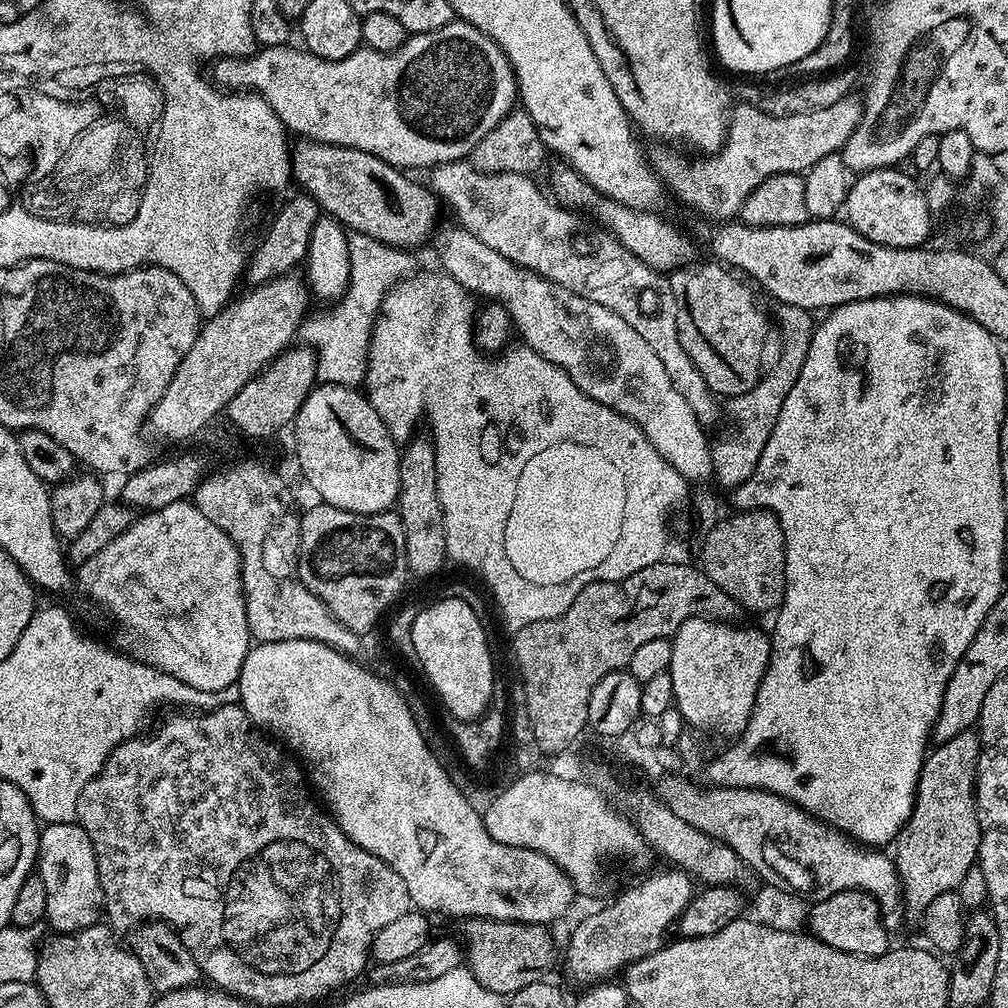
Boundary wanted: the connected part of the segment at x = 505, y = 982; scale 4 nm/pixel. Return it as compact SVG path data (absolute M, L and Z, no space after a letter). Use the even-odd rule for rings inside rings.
M468 918L463 921L464 938L462 937L463 947L466 949L466 967L468 971L474 974L474 978L478 978L478 982L482 982L482 986L486 986L486 990L490 990L494 994L505 998L511 998L518 990L522 990L522 986L530 986L535 980L541 979L545 975L544 971L551 966L552 963L557 963L558 948L556 952L556 940L551 936L549 929L543 924L519 924L513 920L485 920L483 918Z

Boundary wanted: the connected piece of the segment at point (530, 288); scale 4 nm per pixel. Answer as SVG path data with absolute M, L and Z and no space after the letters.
M451 223L444 229L441 227L434 236L439 267L447 275L453 276L469 292L481 292L489 296L489 301L503 304L527 347L566 370L594 402L635 422L685 480L713 479L712 449L704 433L705 425L694 414L690 402L674 390L666 366L662 366L658 354L650 350L650 342L634 326L614 314L614 310L606 310L606 306L598 306L598 302L590 302L590 298L582 298L545 276L502 258L498 250L490 250L486 242L478 242L459 223Z

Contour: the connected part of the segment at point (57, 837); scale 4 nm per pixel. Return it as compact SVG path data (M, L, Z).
M49 824L41 831L38 875L46 882L46 921L53 933L86 930L101 919L104 895L94 846L79 824Z

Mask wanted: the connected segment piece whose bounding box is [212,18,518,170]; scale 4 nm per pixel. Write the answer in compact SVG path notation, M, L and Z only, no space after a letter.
M453 18L449 24L442 26L438 30L411 33L405 39L404 45L393 52L379 52L373 48L361 46L356 49L354 54L350 54L341 60L323 60L303 47L290 47L285 43L272 47L261 47L253 52L251 56L243 58L225 56L215 61L216 76L212 78L213 83L217 89L227 90L229 93L241 90L255 92L257 96L261 96L266 101L270 106L270 110L274 110L274 114L278 114L278 118L283 122L289 133L295 134L297 137L305 140L316 140L319 144L337 144L343 148L357 148L363 152L374 154L382 162L386 162L392 165L393 168L401 170L412 170L408 168L431 170L437 164L449 164L455 160L465 159L472 153L474 146L478 146L478 142L482 142L482 138L486 138L486 134L490 134L490 130L494 130L494 126L498 126L498 122L502 122L505 114L513 111L514 105L518 100L516 75L512 73L512 67L504 51L482 30L470 26L466 21L459 18Z

